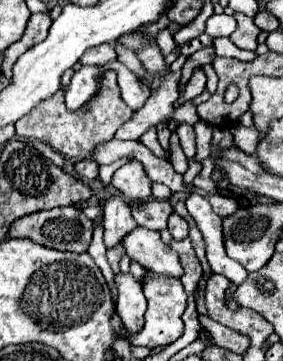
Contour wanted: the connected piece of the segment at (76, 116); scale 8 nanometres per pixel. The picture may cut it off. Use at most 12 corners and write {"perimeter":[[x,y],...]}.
{"perimeter":[[116,71],[82,109],[68,109],[64,72],[58,93],[16,123],[38,139],[72,159],[88,159],[136,111]]}

